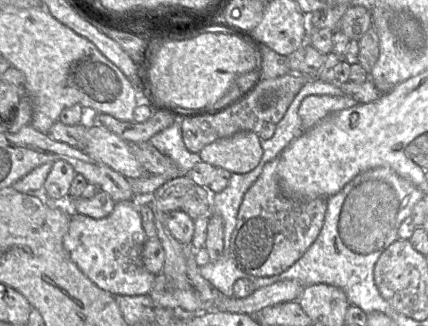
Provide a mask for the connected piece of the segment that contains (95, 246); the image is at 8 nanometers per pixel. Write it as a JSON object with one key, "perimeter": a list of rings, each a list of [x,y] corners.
{"perimeter":[[[137,200],[116,202],[113,211],[104,218],[94,219],[82,214],[73,214],[63,245],[71,260],[99,288],[116,295],[147,295],[154,283],[155,276],[143,264],[142,251],[148,237],[142,226]]]}

